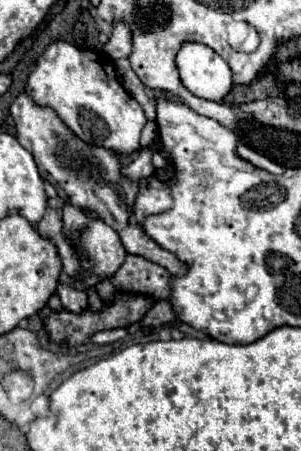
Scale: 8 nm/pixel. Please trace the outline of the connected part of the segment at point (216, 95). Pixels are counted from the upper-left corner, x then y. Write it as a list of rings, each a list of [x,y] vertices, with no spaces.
[[[184,44],[176,64],[182,84],[198,98],[220,102],[232,88],[230,66],[204,44]]]

